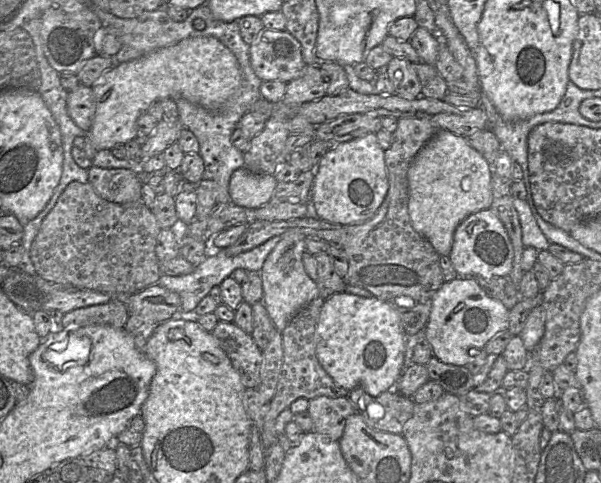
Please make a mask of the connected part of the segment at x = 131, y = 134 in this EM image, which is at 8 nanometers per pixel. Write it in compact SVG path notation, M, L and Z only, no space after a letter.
M191 37L157 49L131 61L118 63L91 86L95 114L86 132L84 151L92 160L97 151L111 150L136 137L137 118L153 102L184 98L210 111L219 110L241 83L235 55L214 37Z

